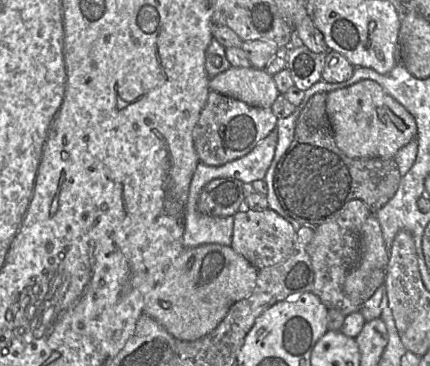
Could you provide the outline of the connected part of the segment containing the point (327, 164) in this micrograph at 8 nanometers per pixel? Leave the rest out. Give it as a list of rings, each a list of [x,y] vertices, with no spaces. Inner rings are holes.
[[[318,92],[308,100],[295,124],[291,144],[280,160],[274,163],[277,156],[276,145],[274,158],[264,178],[268,188],[267,197],[270,201],[271,210],[285,219],[295,219],[303,227],[312,229],[336,219],[352,200],[364,202],[371,213],[376,213],[393,198],[403,177],[394,158],[352,158],[338,148],[326,112],[327,94]]]

